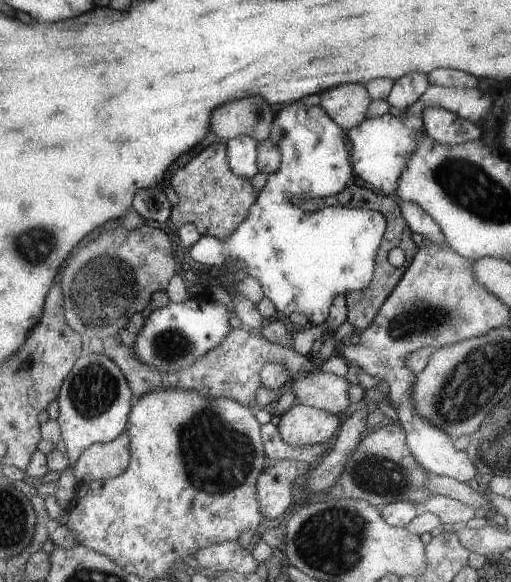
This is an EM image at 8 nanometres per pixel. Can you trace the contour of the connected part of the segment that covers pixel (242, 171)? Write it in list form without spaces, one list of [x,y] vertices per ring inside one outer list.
[[[235,136],[227,140],[226,150],[229,167],[237,176],[250,179],[257,173],[257,144],[249,136]]]

